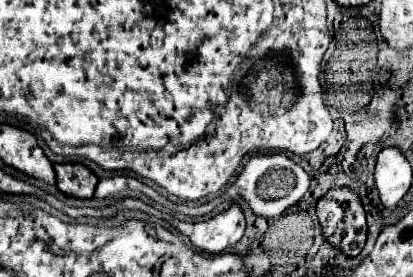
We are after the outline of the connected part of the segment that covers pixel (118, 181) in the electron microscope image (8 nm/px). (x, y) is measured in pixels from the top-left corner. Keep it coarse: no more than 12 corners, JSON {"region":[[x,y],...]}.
{"region":[[125,176],[105,178],[97,184],[95,198],[103,200],[127,190]]}

